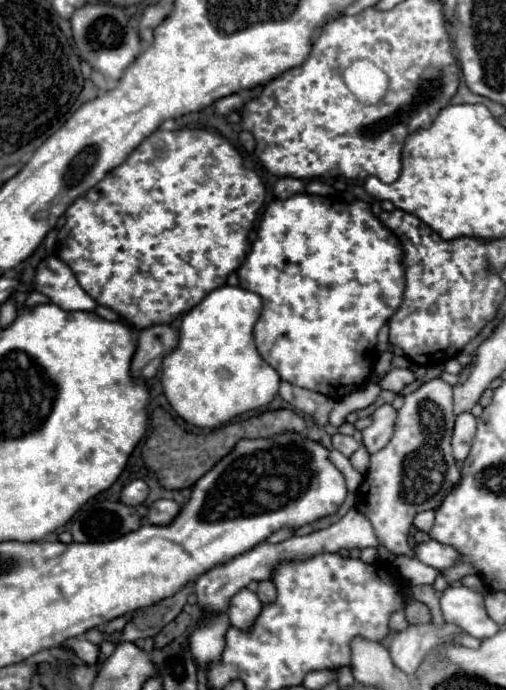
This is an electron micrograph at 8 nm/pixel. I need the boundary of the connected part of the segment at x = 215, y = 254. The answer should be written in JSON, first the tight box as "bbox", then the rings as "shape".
{"bbox":[56,129,266,331],"shape":[[[162,129],[154,131],[148,139],[144,139],[142,145],[122,165],[112,169],[96,187],[92,187],[84,197],[76,199],[72,203],[72,207],[68,207],[66,225],[58,231],[56,253],[72,269],[80,287],[98,305],[110,307],[112,311],[120,313],[136,331],[148,329],[152,325],[174,323],[182,313],[190,311],[190,307],[196,307],[210,291],[214,291],[214,287],[226,285],[228,275],[232,271],[236,271],[244,263],[246,255],[250,253],[248,233],[252,229],[256,213],[264,205],[264,197],[266,197],[266,189],[264,189],[260,177],[252,169],[246,169],[242,165],[242,155],[222,135],[206,131],[206,129],[182,129],[182,131],[174,131],[174,135],[178,135],[178,143],[172,143],[172,137],[170,137],[170,145],[168,145],[168,131],[162,131]]]}

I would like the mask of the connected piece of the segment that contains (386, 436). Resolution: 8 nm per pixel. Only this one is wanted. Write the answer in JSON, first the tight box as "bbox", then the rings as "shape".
{"bbox":[362,405,396,453],"shape":[[[380,405],[372,415],[372,425],[362,431],[368,453],[380,451],[392,437],[396,425],[396,409],[392,405]]]}

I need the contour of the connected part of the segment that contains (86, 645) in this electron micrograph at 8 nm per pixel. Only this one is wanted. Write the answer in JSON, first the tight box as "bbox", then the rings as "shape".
{"bbox":[68,637,100,663],"shape":[[[84,637],[70,641],[68,647],[70,647],[70,649],[72,649],[72,651],[74,651],[74,653],[84,661],[84,663],[96,663],[96,661],[98,661],[98,655],[100,655],[98,645],[86,641]]]}

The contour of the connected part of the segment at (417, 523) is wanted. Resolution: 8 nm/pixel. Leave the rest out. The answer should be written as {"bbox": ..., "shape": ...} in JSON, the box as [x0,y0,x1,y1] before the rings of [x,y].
{"bbox":[414,511,434,533],"shape":[[[422,511],[422,513],[418,513],[418,515],[414,517],[414,527],[416,527],[418,531],[428,533],[428,531],[432,529],[432,525],[434,525],[434,511]]]}

